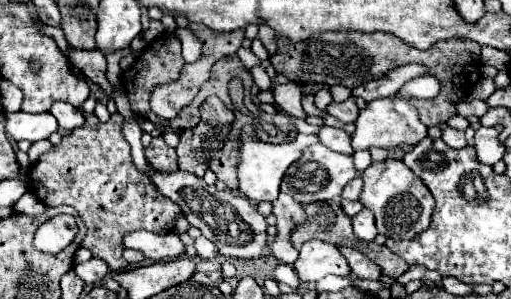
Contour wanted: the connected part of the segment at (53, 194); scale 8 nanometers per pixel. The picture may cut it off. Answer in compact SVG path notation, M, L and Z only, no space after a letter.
M93 113L85 115L85 125L71 131L61 139L59 145L55 145L51 151L41 155L37 165L29 169L27 175L27 187L49 207L55 205L71 205L77 209L81 215L83 223L87 225L87 237L83 239L83 247L93 253L93 257L103 259L111 271L125 269L129 263L123 259L123 237L129 231L145 229L153 233L171 233L175 229L175 219L181 215L181 207L173 203L171 199L165 199L153 183L137 171L133 159L131 159L131 149L129 143L121 135L121 125L123 119L119 113L113 113L113 117L107 123L101 123Z

